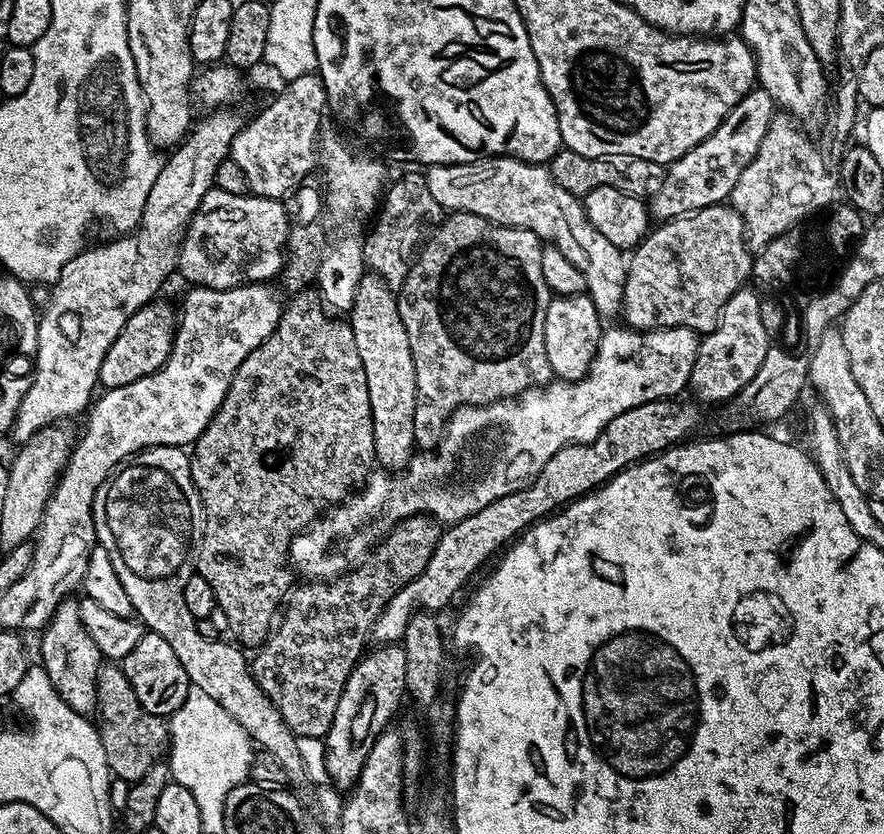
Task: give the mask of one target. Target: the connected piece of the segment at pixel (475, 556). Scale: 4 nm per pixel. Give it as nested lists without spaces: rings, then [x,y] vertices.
[[[669,398],[646,402],[642,406],[634,406],[634,410],[618,414],[618,418],[614,418],[601,430],[598,438],[585,444],[565,444],[522,490],[514,490],[514,494],[506,494],[506,498],[490,502],[490,506],[478,510],[478,514],[470,514],[466,519],[445,527],[426,570],[422,570],[418,578],[398,590],[398,594],[394,594],[394,598],[390,598],[390,602],[386,602],[386,606],[378,614],[372,627],[371,639],[376,639],[377,645],[403,641],[406,626],[413,614],[421,610],[439,613],[439,608],[446,607],[488,559],[491,561],[527,528],[545,516],[553,515],[579,496],[585,496],[599,488],[601,484],[617,476],[623,468],[639,464],[641,460],[647,460],[658,452],[665,452],[667,448],[691,437],[691,432],[700,424],[701,405],[691,399],[684,399]]]

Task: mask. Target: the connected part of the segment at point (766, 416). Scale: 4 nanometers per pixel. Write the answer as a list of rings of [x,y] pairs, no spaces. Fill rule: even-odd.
[[[770,346],[766,350],[766,358],[762,358],[762,366],[758,366],[758,374],[750,378],[750,382],[737,396],[733,396],[719,409],[716,424],[721,433],[746,432],[768,426],[771,420],[780,420],[796,404],[796,399],[809,387],[808,356],[799,356],[796,352],[787,352],[784,348]]]

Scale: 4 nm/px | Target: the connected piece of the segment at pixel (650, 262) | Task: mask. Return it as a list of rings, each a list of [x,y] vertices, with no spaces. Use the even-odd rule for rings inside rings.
[[[722,203],[675,216],[656,227],[636,245],[628,260],[623,323],[642,332],[654,328],[692,328],[697,334],[707,334],[720,320],[726,302],[752,274],[754,256],[744,245],[746,233],[742,218],[731,206]]]

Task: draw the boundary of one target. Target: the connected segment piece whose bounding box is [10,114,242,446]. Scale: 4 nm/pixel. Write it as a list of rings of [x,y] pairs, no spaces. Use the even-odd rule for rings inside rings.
[[[228,114],[205,115],[208,117],[206,117],[201,124],[199,121],[199,123],[189,131],[188,135],[184,137],[179,147],[169,155],[173,156],[170,158],[168,156],[167,159],[163,161],[161,173],[158,174],[158,178],[154,181],[154,186],[150,189],[149,197],[146,198],[144,212],[141,214],[139,225],[135,230],[121,235],[119,238],[112,238],[116,240],[110,241],[109,244],[102,245],[101,248],[89,247],[87,250],[77,254],[74,258],[70,258],[70,262],[66,262],[66,266],[62,266],[62,274],[56,279],[56,283],[51,285],[48,302],[38,316],[40,329],[38,330],[38,346],[36,347],[36,358],[34,361],[34,379],[30,390],[26,390],[26,394],[22,398],[22,402],[18,408],[18,414],[16,415],[16,421],[12,423],[10,433],[11,439],[14,438],[17,440],[17,445],[22,446],[25,444],[31,436],[38,434],[38,430],[59,425],[61,422],[67,421],[64,420],[67,416],[76,416],[80,411],[83,413],[85,409],[93,403],[94,395],[92,396],[92,391],[97,391],[100,383],[100,367],[102,366],[102,358],[106,358],[106,350],[110,350],[110,346],[114,346],[114,338],[118,338],[118,334],[122,334],[122,326],[126,326],[126,322],[130,322],[130,318],[142,306],[153,303],[153,301],[159,297],[156,295],[159,294],[160,287],[167,282],[168,275],[170,275],[171,272],[175,273],[177,271],[178,261],[180,259],[180,244],[184,241],[184,234],[188,223],[194,218],[194,214],[198,210],[202,198],[214,187],[216,175],[218,174],[218,166],[222,166],[222,162],[229,159],[234,138],[238,135],[242,127],[242,120],[239,120],[238,117],[224,115]]]

